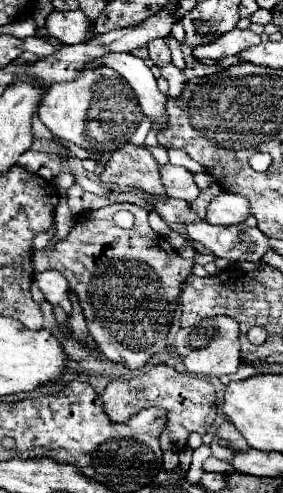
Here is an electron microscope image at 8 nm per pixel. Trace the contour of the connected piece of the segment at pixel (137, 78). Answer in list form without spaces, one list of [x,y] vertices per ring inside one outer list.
[[[109,51],[107,55],[97,57],[103,65],[111,67],[113,71],[117,71],[135,91],[137,101],[141,105],[141,111],[149,117],[153,117],[153,127],[159,131],[165,125],[165,101],[167,97],[159,93],[155,77],[151,73],[151,69],[135,55],[131,53],[113,53]]]

